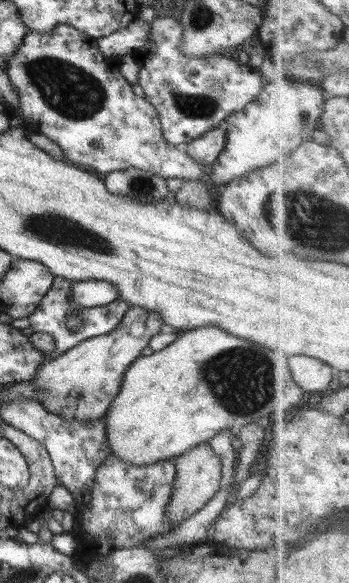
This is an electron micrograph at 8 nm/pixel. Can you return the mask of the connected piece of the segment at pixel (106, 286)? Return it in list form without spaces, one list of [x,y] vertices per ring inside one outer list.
[[[77,281],[70,288],[70,301],[86,310],[108,305],[118,299],[118,289],[108,281]]]

